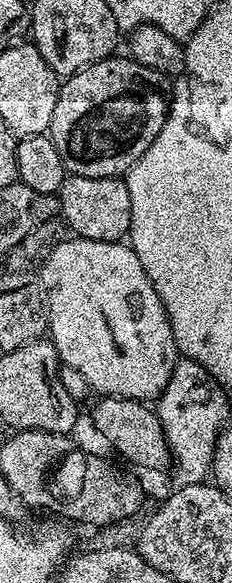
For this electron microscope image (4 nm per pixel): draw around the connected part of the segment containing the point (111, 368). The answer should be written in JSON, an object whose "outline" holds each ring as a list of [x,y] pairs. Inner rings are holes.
{"outline":[[[65,237],[63,241],[46,257],[46,261],[38,268],[38,278],[43,291],[44,306],[47,310],[47,334],[50,341],[56,346],[56,354],[60,356],[60,362],[71,365],[78,369],[82,377],[86,377],[89,388],[101,396],[117,395],[123,399],[138,399],[141,401],[155,401],[160,398],[160,394],[166,389],[170,381],[170,373],[174,373],[174,365],[178,358],[176,349],[176,338],[172,332],[172,326],[168,320],[168,314],[150,277],[146,277],[146,269],[142,269],[142,261],[132,252],[131,246],[127,242],[117,241],[90,241],[79,237]]]}

